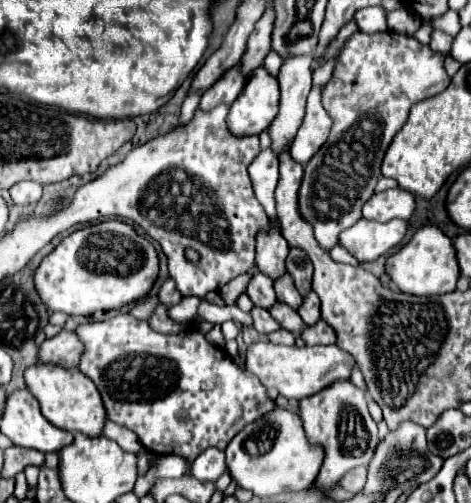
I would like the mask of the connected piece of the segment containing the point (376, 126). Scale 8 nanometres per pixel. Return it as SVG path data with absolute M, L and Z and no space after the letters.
M360 30L354 32L344 44L342 52L338 54L332 78L322 90L322 106L332 118L332 130L322 148L306 164L298 190L298 210L302 218L312 224L314 238L324 250L330 252L338 244L338 234L362 218L360 208L374 194L386 146L406 122L410 106L438 96L450 86L450 76L444 70L444 60L448 56L450 54L434 52L430 46L420 44L414 36L408 34L396 34L394 38L372 38Z

